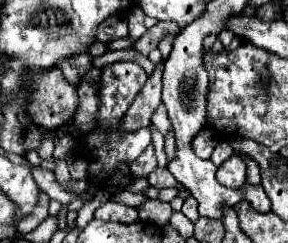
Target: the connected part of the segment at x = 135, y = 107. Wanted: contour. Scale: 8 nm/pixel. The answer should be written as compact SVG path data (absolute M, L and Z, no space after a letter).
M155 65L155 71L149 75L147 83L135 97L127 117L123 117L123 129L141 129L151 125L151 115L161 103L161 73L163 65Z

